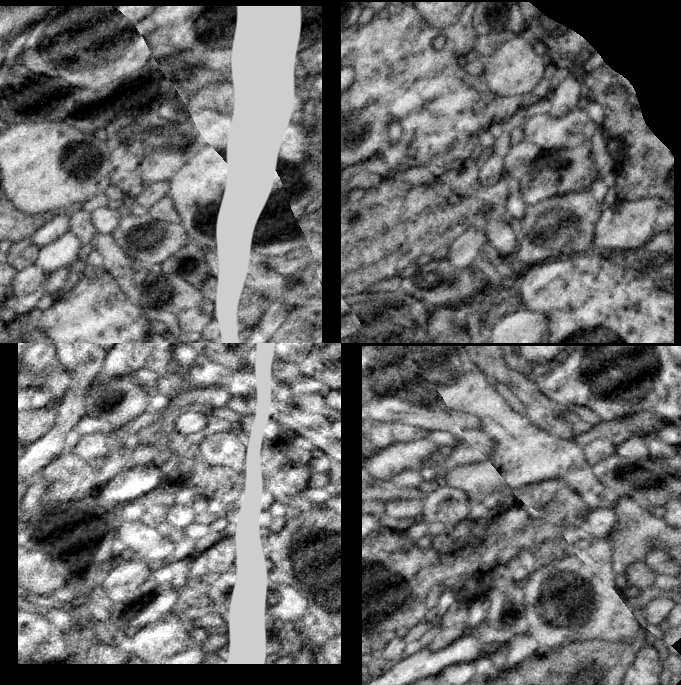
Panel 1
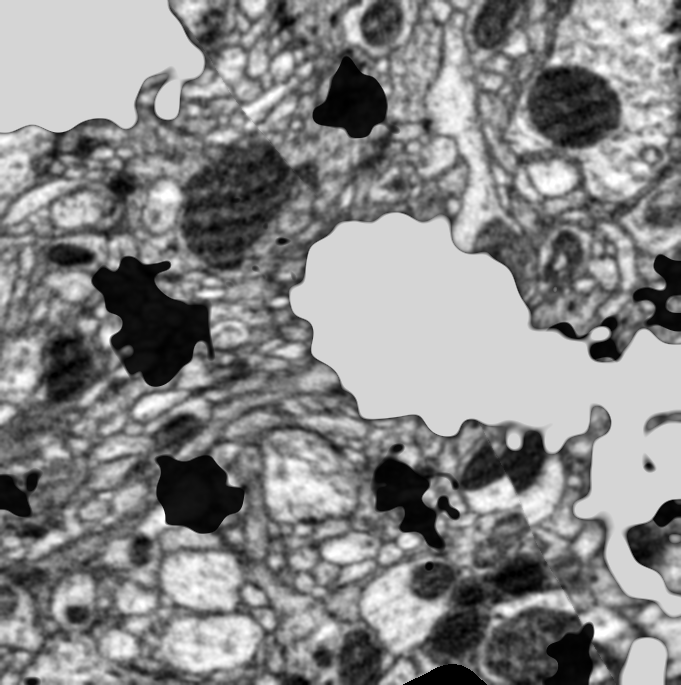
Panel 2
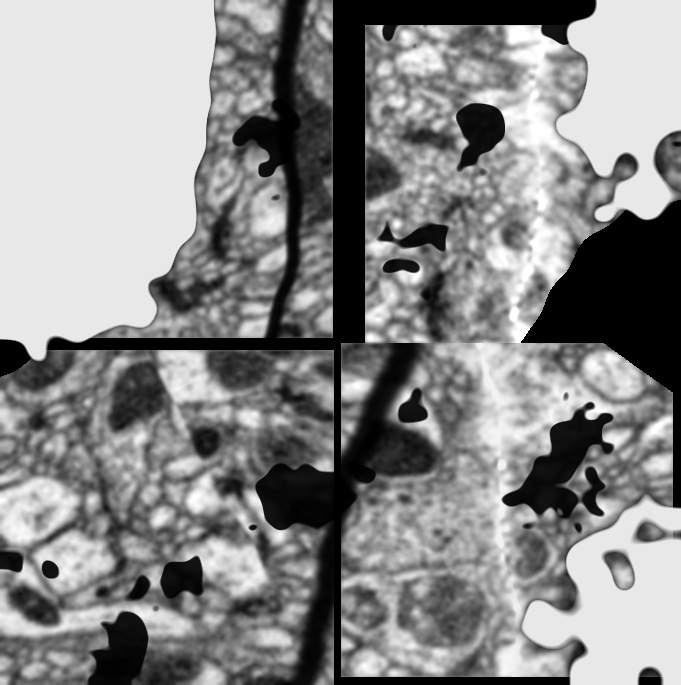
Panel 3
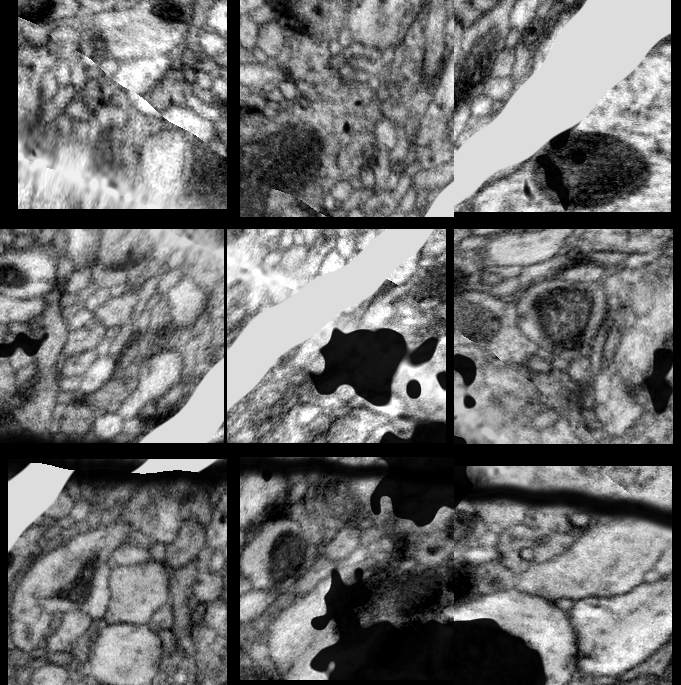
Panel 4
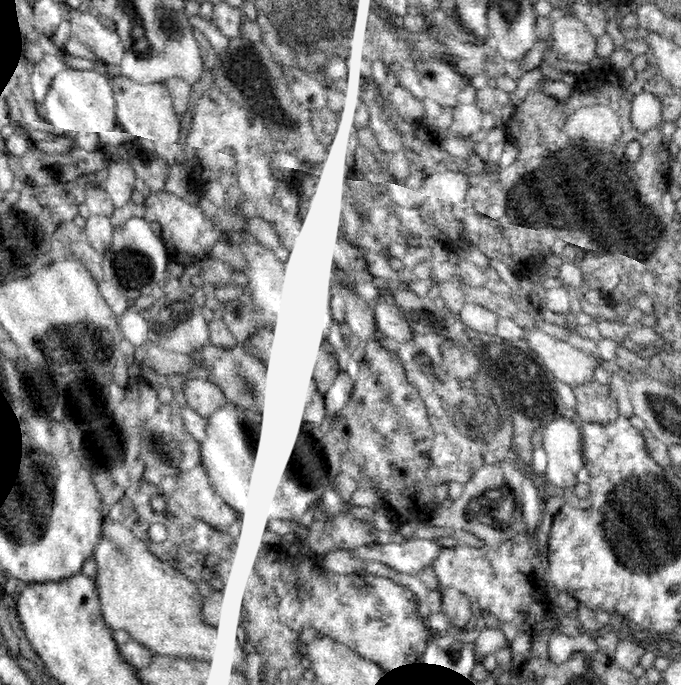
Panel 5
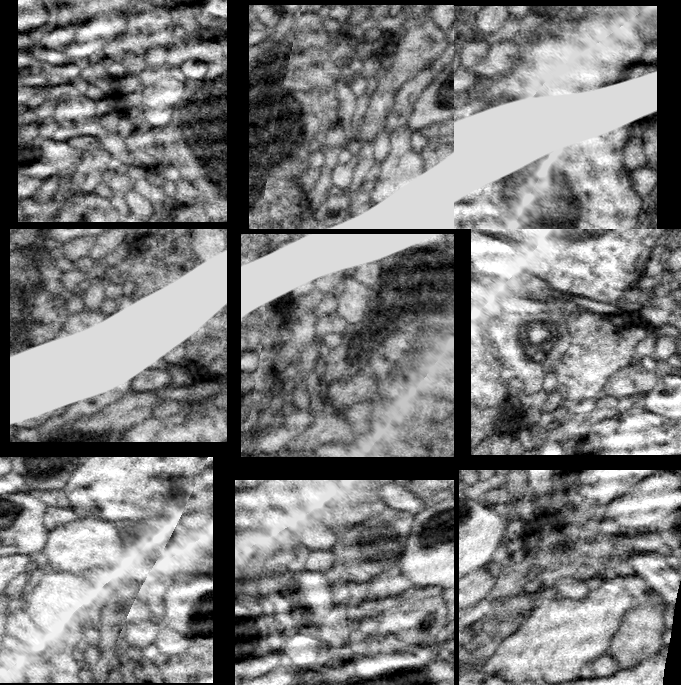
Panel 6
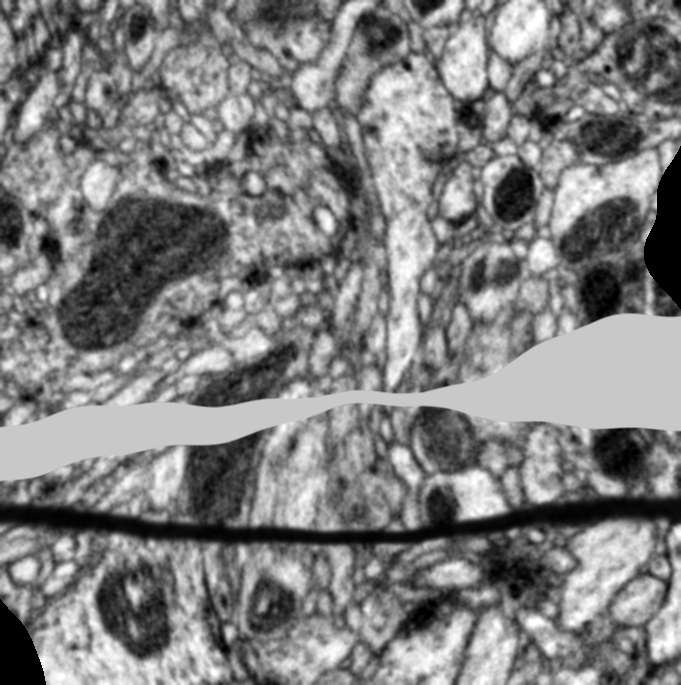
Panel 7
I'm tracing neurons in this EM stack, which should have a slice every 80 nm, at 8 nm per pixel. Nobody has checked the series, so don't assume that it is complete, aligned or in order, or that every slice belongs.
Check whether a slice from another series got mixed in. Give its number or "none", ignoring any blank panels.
none

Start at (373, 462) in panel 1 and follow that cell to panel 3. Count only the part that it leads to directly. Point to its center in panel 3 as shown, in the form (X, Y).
(424, 60)

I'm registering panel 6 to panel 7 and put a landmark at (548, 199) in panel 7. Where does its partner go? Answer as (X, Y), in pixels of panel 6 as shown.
(249, 674)

